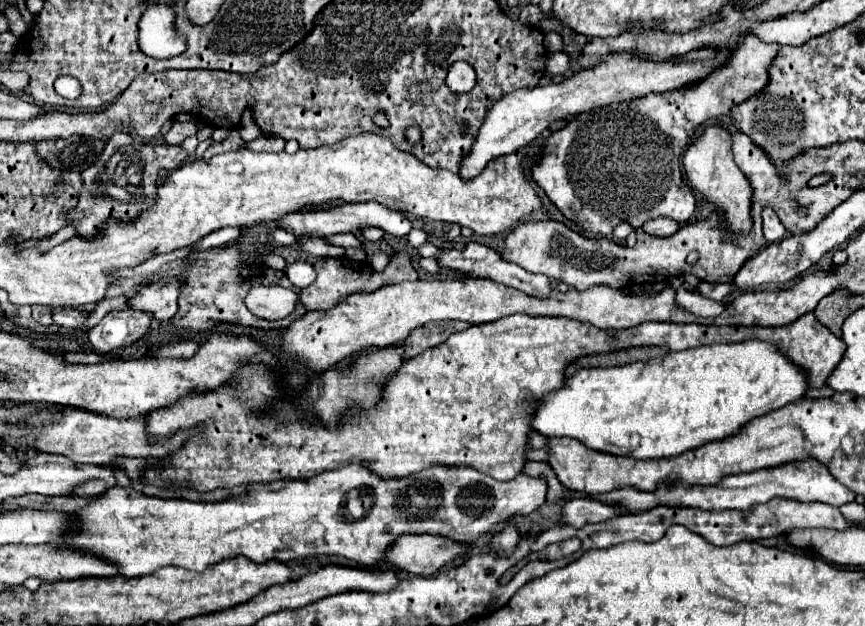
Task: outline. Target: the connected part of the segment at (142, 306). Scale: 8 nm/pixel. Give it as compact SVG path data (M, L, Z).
M162 276L128 298L128 306L132 310L148 312L154 320L170 320L178 312L178 294L180 280L176 276Z

